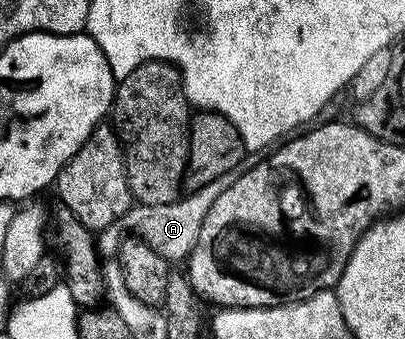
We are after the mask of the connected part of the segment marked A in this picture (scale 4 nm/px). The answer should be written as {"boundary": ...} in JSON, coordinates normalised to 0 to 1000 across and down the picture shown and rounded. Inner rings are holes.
{"boundary":[[[704,392],[691,398],[686,410],[672,410],[672,422],[662,422],[659,431],[644,440],[612,445],[605,469],[595,472],[583,493],[573,493],[573,504],[556,507],[541,525],[523,528],[521,540],[509,540],[504,552],[477,560],[425,599],[385,599],[383,605],[323,602],[319,622],[301,637],[296,661],[272,664],[240,690],[237,720],[244,749],[254,761],[279,761],[289,749],[306,708],[306,684],[301,687],[299,676],[306,670],[314,676],[309,681],[314,690],[351,702],[410,770],[422,776],[442,770],[444,776],[462,767],[469,746],[481,735],[486,705],[494,699],[494,673],[501,670],[504,643],[514,634],[514,619],[531,599],[533,587],[553,563],[563,563],[575,540],[583,540],[583,531],[602,516],[605,504],[625,499],[635,484],[647,481],[652,469],[662,469],[664,457],[677,457],[694,431],[706,431],[716,410],[719,395]]]}

